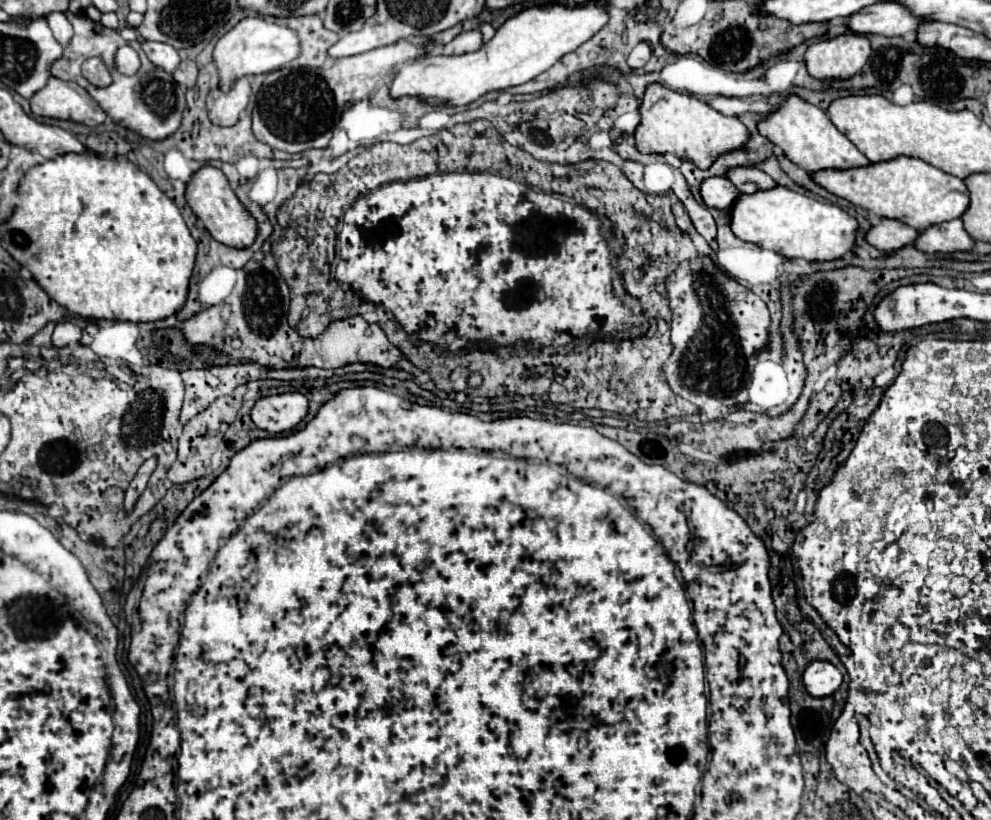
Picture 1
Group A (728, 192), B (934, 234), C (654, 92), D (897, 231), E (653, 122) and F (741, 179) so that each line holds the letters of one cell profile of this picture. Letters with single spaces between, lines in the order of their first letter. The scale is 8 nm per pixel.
A
B
C E
D
F

